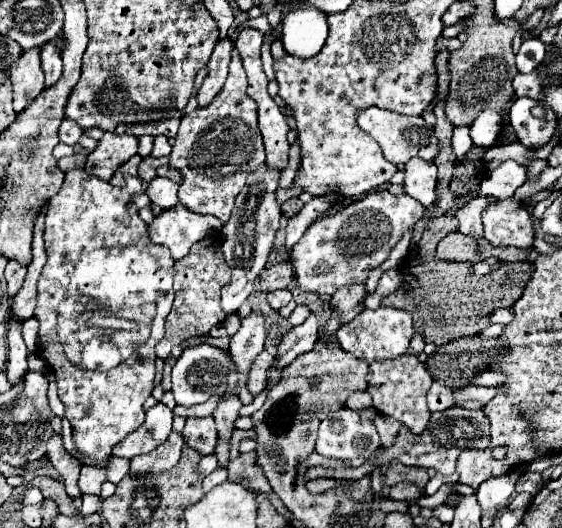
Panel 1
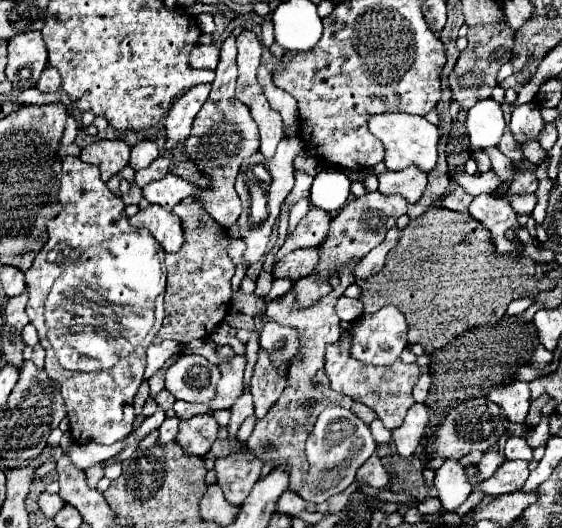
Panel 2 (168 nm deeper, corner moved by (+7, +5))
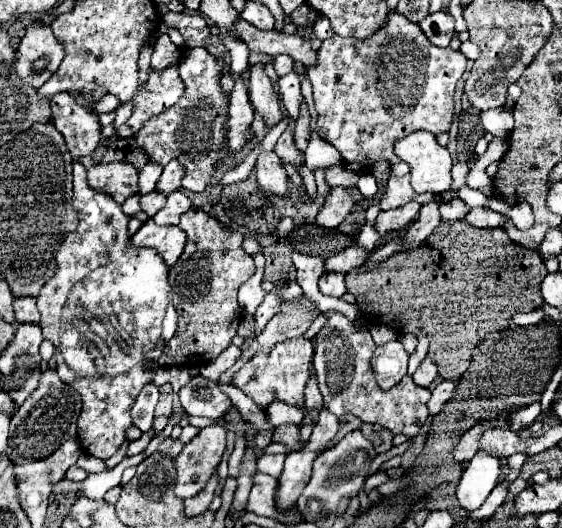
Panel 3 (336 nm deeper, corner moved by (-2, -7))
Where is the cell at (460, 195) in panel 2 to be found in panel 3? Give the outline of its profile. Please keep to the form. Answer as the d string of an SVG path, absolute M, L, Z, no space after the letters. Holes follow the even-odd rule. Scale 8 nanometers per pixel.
M451 198L449 202L443 202L439 210L443 220L461 220L469 214L469 206L459 198Z

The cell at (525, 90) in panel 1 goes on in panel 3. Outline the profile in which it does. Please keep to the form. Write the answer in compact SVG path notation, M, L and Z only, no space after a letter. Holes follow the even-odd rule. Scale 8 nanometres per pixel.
M493 108L487 112L481 112L481 122L487 132L493 136L509 136L513 126L511 126L511 112L507 108Z

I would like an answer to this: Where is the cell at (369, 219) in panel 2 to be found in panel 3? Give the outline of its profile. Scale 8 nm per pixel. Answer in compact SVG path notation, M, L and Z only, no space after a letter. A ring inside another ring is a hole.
M409 202L401 208L395 208L395 210L381 210L375 220L377 234L381 238L385 238L391 232L403 232L407 228L407 224L411 224L417 218L419 208L421 208L421 204Z

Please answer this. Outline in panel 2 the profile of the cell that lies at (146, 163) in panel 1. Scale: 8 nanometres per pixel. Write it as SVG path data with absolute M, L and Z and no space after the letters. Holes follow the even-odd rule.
M160 156L160 158L156 158L148 168L138 170L134 182L136 182L138 188L144 188L146 184L150 184L150 182L154 182L154 180L164 178L168 172L170 172L170 160L168 160L166 156Z

